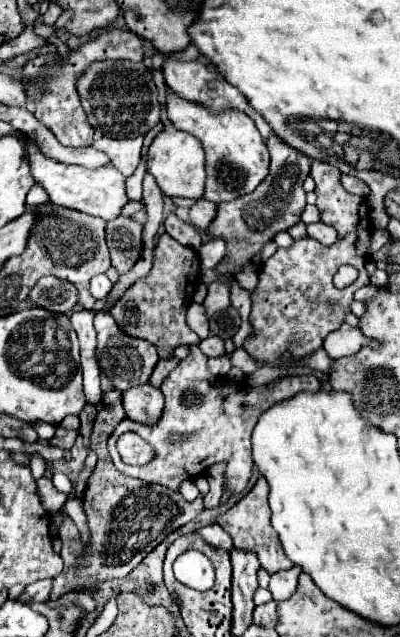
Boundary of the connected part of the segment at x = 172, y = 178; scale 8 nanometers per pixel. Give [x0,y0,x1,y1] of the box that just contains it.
[141,38,206,198]

